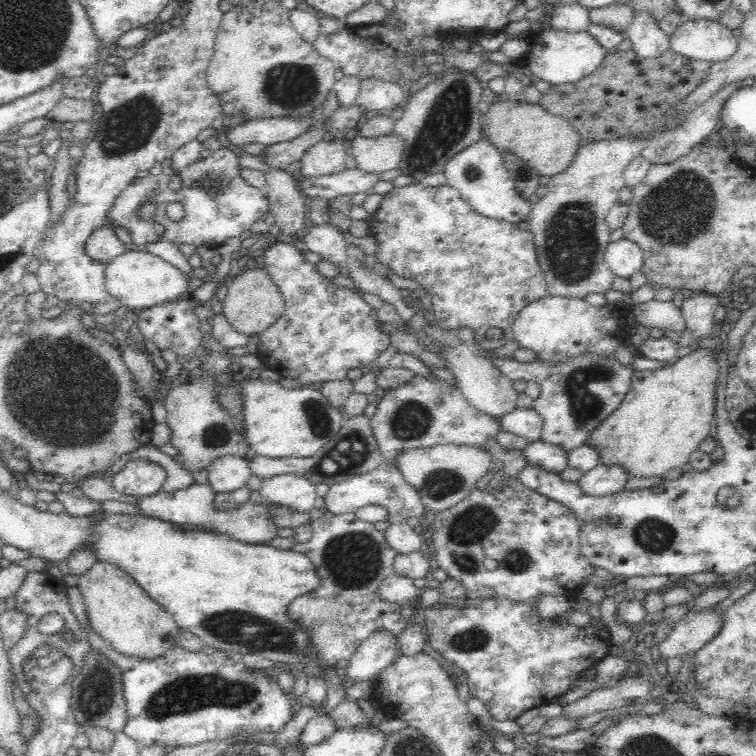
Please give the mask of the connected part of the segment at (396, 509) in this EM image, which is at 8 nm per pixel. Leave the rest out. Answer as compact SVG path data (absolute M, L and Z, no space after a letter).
M385 462L366 474L350 476L350 478L342 482L333 484L323 498L325 499L328 511L336 514L356 512L362 506L367 506L368 504L386 506L390 510L389 522L404 521L410 516L419 518L426 512L418 492L414 490L411 484L406 482L406 479L399 470L386 466Z

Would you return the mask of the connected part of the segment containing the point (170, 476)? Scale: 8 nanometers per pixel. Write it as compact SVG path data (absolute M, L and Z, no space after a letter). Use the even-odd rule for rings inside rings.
M146 445L144 448L139 448L138 452L130 454L128 458L120 458L114 463L111 468L114 468L116 472L121 469L121 466L132 456L148 457L148 459L162 465L166 471L167 478L162 485L161 493L170 495L176 493L178 490L187 488L194 482L192 477L192 471L180 461L176 459L176 456L170 456L166 454L160 454L160 451L152 448L152 445Z

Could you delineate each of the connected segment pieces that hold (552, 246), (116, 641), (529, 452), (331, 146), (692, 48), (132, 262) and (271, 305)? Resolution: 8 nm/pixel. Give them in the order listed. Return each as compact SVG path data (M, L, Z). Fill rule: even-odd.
M608 140L589 142L581 146L572 165L564 172L550 177L546 194L534 201L527 214L528 230L533 234L533 249L537 267L544 274L547 294L555 297L586 298L588 294L604 294L612 286L615 274L606 262L607 246L610 244L611 227L606 214L618 201L620 190L626 185L624 170L632 158L641 154L645 142L632 140Z
M98 557L84 572L81 572L78 575L77 585L80 587L80 592L84 597L84 602L86 603L86 607L88 607L88 617L90 617L92 627L101 634L106 642L110 643L112 649L129 655L160 655L164 649L169 648L174 643L178 644L179 639L177 633L179 628L174 622L172 615L168 614L168 612L166 612L154 599L152 599L152 597L150 597L150 595L138 584L138 581L132 577L132 574L130 574L128 570L124 569L124 567L116 565L115 562L110 562Z
M538 440L532 441L523 452L528 463L543 466L548 470L561 473L570 468L569 450L563 446Z
M326 138L306 150L298 174L305 178L322 178L345 172L348 168L345 160L348 151L347 142Z
M684 17L669 35L669 48L673 51L714 62L730 56L736 43L736 35L712 18Z
M130 246L124 254L111 258L105 273L106 289L118 299L120 305L136 312L189 296L189 278L183 270L170 261L138 247Z
M252 265L242 272L232 273L226 281L227 296L223 302L222 313L238 332L248 336L259 334L261 330L271 325L285 309L282 293L265 265Z

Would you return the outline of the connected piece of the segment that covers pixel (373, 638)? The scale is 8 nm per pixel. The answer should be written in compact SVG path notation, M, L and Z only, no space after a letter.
M392 630L374 631L358 646L346 666L347 676L352 680L376 677L396 659L398 634Z

